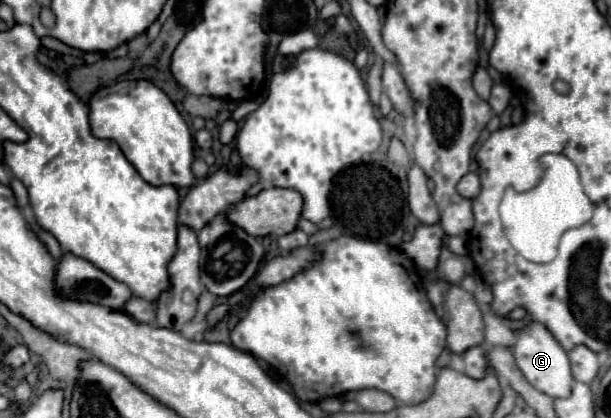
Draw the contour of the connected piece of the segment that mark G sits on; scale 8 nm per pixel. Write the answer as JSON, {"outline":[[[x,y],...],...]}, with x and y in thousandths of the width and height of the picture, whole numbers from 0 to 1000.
{"outline":[[[866,773],[859,787],[843,792],[843,801],[846,801],[846,821],[840,825],[840,849],[846,878],[863,902],[863,911],[869,911],[876,931],[895,940],[902,955],[928,950],[928,940],[935,940],[935,911],[938,911],[928,840],[908,816],[908,806],[885,773]]]}

